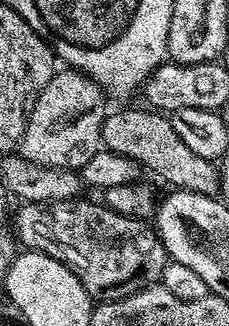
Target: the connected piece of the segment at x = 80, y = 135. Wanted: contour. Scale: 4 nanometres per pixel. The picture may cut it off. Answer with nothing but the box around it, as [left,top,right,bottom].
[21,69,109,171]

